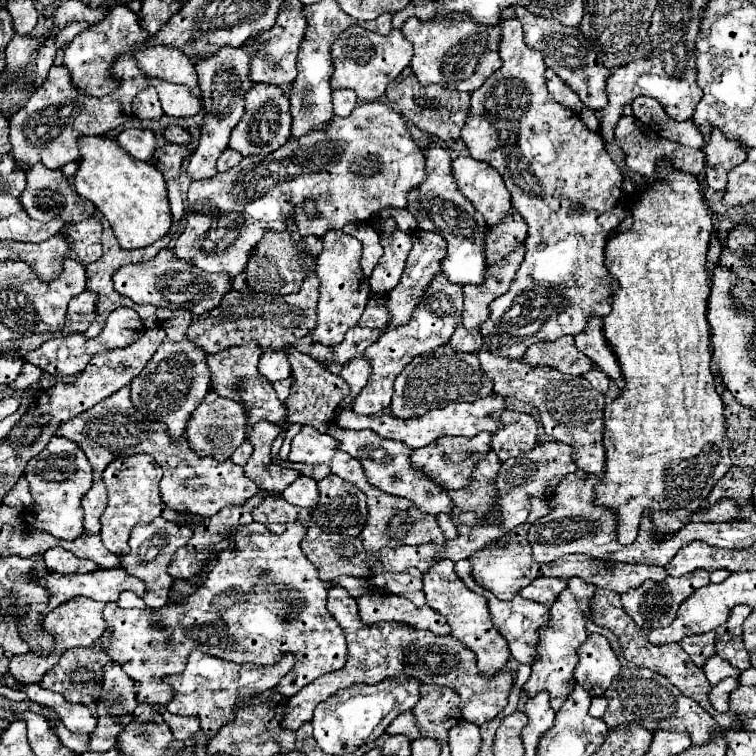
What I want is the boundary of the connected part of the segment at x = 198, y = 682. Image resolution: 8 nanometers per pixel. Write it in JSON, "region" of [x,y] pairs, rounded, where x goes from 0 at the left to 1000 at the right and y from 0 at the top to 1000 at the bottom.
{"region":[[[254,861],[249,869],[246,888],[233,896],[220,896],[220,903],[233,911],[233,922],[225,927],[222,940],[233,946],[259,946],[265,951],[265,962],[272,978],[280,978],[291,962],[296,962],[310,951],[310,940],[315,930],[323,933],[339,917],[349,917],[352,911],[365,909],[368,901],[384,888],[384,880],[389,880],[389,869],[384,869],[384,864],[378,864],[378,869],[368,874],[368,880],[341,882],[325,877],[315,880],[315,877],[294,874],[267,861]]]}

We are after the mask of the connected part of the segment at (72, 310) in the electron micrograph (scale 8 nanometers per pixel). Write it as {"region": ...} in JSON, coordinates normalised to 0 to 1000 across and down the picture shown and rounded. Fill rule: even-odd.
{"region":[[[111,385],[101,393],[95,393],[95,398],[90,401],[90,414],[87,414],[87,427],[82,433],[82,438],[77,438],[74,443],[93,443],[101,438],[114,438],[116,430],[124,425],[124,409],[127,409],[127,388]]]}

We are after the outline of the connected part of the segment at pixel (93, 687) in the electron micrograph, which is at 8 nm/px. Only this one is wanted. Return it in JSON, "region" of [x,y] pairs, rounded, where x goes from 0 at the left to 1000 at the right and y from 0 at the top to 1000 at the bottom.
{"region":[[[132,853],[95,856],[87,864],[82,864],[79,874],[66,888],[58,890],[58,896],[53,898],[50,906],[56,911],[66,911],[66,914],[79,917],[93,930],[122,933],[130,925],[130,917],[135,911],[135,885],[140,877],[146,877],[146,869],[140,869],[140,864]]]}

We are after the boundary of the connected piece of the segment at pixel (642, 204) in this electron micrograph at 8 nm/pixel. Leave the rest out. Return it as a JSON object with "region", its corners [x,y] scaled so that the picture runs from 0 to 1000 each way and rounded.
{"region":[[[886,208],[870,210],[868,237],[854,242],[841,271],[836,271],[839,295],[831,306],[812,308],[802,327],[802,356],[817,372],[820,382],[810,388],[810,411],[796,419],[799,448],[823,488],[825,515],[799,541],[799,631],[786,644],[786,668],[804,671],[815,681],[817,718],[841,716],[849,679],[860,679],[862,708],[889,710],[921,679],[966,620],[966,586],[958,567],[958,533],[947,520],[947,504],[939,488],[939,440],[934,425],[934,398],[939,390],[934,361],[934,332],[944,303],[942,279],[931,269],[926,239],[915,229],[892,224]]]}

